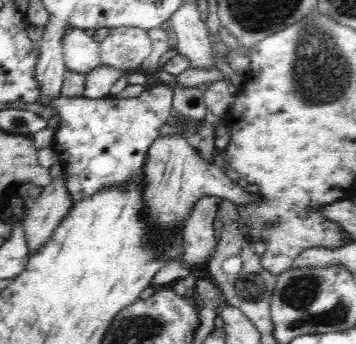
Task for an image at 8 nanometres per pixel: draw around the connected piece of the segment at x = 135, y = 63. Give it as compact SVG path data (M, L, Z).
M118 27L99 42L101 64L126 73L135 71L151 54L153 47L145 30Z

